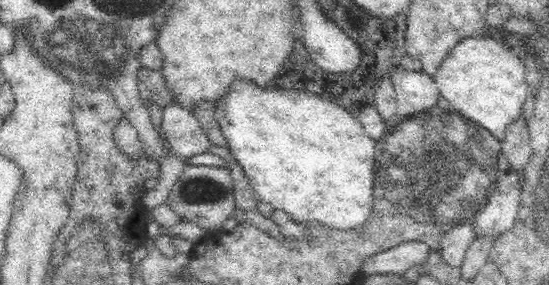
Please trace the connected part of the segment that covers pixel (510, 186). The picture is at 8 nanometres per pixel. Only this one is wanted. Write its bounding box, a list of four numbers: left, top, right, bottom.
[474,153,521,235]

